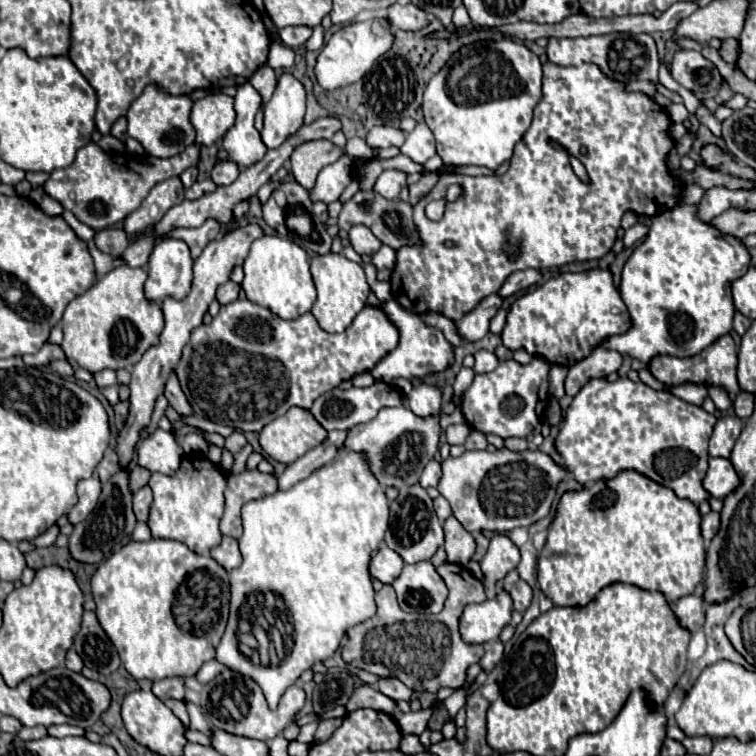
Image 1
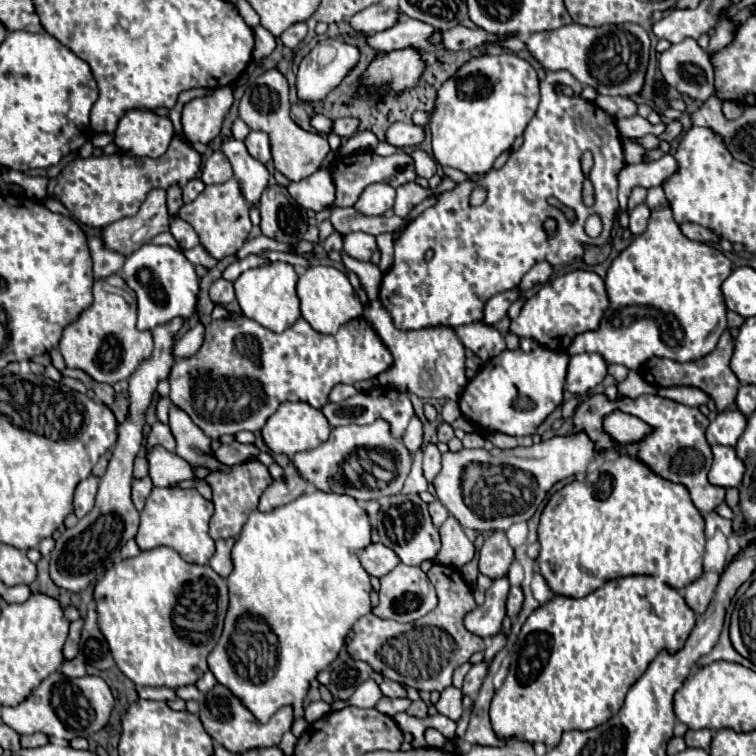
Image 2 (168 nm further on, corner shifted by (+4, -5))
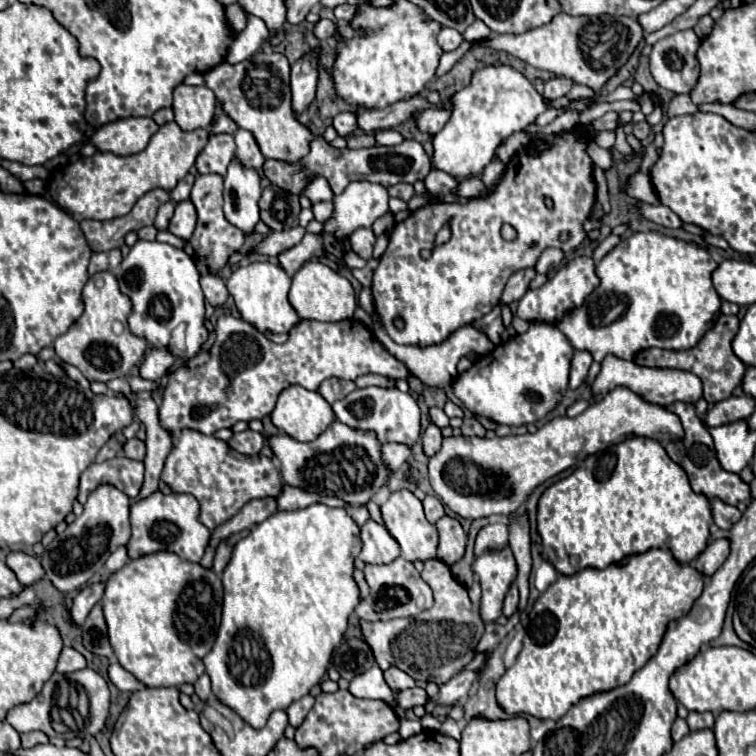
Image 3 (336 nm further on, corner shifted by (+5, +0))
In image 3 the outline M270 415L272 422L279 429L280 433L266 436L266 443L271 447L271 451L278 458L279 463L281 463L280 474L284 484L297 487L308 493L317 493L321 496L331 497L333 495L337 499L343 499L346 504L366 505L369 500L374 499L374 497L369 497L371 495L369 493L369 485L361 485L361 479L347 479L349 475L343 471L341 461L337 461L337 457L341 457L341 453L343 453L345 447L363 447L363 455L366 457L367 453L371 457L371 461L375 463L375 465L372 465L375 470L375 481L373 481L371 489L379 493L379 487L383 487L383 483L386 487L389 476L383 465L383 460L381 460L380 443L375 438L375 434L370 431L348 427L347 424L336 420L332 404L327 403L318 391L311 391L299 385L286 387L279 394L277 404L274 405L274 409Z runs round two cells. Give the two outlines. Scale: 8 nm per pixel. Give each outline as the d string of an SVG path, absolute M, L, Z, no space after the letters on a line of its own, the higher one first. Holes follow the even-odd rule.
M291 385L279 394L271 420L280 432L297 441L317 439L333 421L336 421L332 404L327 403L318 391Z
M339 420L333 421L317 439L309 442L297 441L296 439L291 438L291 436L285 433L277 433L277 435L266 436L266 443L271 447L271 451L273 451L273 455L278 458L279 463L281 463L281 478L284 481L284 484L289 485L291 487L297 487L302 491L306 491L308 493L317 493L321 496L337 497L337 499L343 499L346 504L353 505L366 505L369 500L374 499L374 497L369 497L371 493L369 493L369 485L361 485L361 479L347 479L349 475L343 471L343 465L341 465L341 461L337 461L337 457L341 457L341 453L343 453L343 449L345 447L363 447L363 455L366 457L369 455L371 457L371 461L375 463L372 465L375 470L375 481L373 481L373 485L371 485L371 489L379 493L380 488L387 485L387 480L389 478L387 471L383 465L383 460L381 460L381 452L380 452L380 443L379 440L375 438L375 434L370 431L358 430L352 427L348 427L347 424L341 423Z

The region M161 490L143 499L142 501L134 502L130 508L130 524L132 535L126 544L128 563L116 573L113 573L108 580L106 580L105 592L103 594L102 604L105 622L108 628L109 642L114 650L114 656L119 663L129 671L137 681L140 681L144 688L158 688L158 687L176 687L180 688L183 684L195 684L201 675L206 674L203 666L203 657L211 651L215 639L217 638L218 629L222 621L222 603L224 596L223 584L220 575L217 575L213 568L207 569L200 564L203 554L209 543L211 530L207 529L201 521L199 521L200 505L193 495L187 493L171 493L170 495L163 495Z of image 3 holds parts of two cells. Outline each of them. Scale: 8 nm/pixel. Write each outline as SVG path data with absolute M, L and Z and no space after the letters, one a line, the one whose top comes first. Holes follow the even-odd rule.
M157 490L142 501L132 501L130 508L132 535L126 544L128 560L159 551L169 551L183 560L200 563L209 543L211 530L199 521L199 502L193 495L187 493L163 495L161 492Z
M159 551L151 555L143 555L138 559L130 559L125 566L116 573L113 573L108 580L106 580L105 592L103 594L102 604L105 622L108 628L109 642L114 650L114 656L119 663L129 671L137 681L140 681L144 688L158 688L158 687L176 687L180 688L183 684L195 684L201 675L206 674L203 666L203 657L211 651L215 639L217 638L218 629L222 621L222 603L223 603L224 589L221 582L220 575L217 575L213 568L207 569L202 567L200 563L193 563L181 559L175 553L169 551Z

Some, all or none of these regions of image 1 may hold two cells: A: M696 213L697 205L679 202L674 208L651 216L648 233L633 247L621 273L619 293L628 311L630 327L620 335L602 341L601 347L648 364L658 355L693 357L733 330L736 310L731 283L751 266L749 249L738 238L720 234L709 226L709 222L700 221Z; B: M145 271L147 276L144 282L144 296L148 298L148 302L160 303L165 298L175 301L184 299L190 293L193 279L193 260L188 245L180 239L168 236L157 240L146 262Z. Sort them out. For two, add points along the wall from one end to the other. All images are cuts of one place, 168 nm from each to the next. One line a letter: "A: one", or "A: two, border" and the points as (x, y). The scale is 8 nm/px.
A: one
B: one

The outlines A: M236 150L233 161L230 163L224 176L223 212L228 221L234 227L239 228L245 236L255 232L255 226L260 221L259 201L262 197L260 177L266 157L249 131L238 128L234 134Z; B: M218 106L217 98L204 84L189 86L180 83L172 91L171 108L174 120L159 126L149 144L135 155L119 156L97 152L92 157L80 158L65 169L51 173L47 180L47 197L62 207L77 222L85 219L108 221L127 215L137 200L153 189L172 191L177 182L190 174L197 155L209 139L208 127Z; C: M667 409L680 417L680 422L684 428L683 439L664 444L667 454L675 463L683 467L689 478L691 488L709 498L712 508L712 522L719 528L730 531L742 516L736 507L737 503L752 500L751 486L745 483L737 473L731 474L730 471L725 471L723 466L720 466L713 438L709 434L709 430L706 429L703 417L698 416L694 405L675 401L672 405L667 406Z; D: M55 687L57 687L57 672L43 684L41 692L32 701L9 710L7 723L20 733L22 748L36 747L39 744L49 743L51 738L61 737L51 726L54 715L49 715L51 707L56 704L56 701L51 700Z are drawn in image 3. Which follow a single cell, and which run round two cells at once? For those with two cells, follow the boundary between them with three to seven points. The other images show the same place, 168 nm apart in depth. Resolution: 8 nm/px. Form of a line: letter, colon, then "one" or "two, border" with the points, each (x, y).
A: two, border (234, 158), (244, 166), (254, 168), (260, 173)
B: two, border (174, 120), (181, 128), (187, 131), (199, 127), (207, 129)
C: two, border (709, 499), (718, 497), (728, 504), (735, 506)
D: two, border (20, 734), (40, 730), (50, 738)

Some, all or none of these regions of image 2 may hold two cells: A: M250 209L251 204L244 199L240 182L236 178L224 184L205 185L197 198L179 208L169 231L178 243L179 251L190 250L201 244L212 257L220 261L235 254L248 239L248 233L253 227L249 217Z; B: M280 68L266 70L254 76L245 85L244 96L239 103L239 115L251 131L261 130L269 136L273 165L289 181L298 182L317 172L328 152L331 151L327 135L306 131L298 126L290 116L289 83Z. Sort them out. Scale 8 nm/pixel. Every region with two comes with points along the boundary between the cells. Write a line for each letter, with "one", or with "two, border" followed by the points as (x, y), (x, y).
A: two, border (174, 218), (180, 217), (183, 219), (196, 233), (199, 243)
B: one

